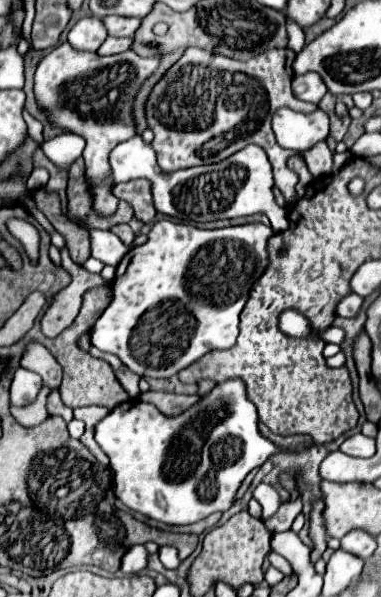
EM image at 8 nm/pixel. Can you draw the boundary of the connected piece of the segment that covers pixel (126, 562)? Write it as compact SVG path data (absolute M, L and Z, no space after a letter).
M133 545L125 551L123 559L121 559L121 571L125 575L133 575L139 573L141 569L145 569L147 565L147 551L143 545Z

